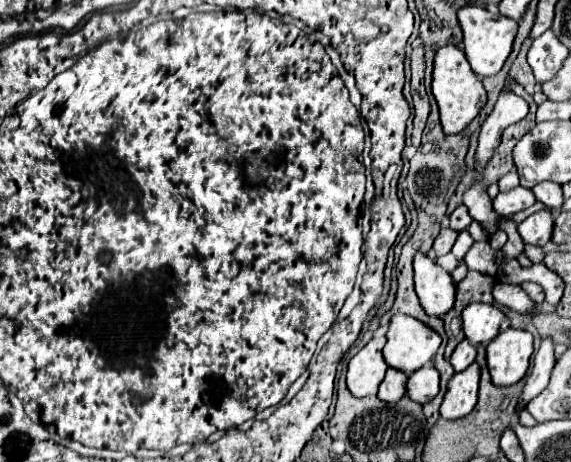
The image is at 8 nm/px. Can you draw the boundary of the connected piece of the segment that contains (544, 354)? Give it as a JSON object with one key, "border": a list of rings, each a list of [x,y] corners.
{"border":[[[542,339],[542,345],[540,345],[540,351],[536,353],[536,359],[534,359],[534,369],[532,369],[532,375],[526,379],[526,385],[522,389],[522,395],[518,399],[518,405],[516,409],[524,409],[528,405],[528,401],[532,401],[534,397],[538,397],[548,381],[550,381],[550,375],[552,375],[552,367],[554,367],[554,345],[550,339]]]}

